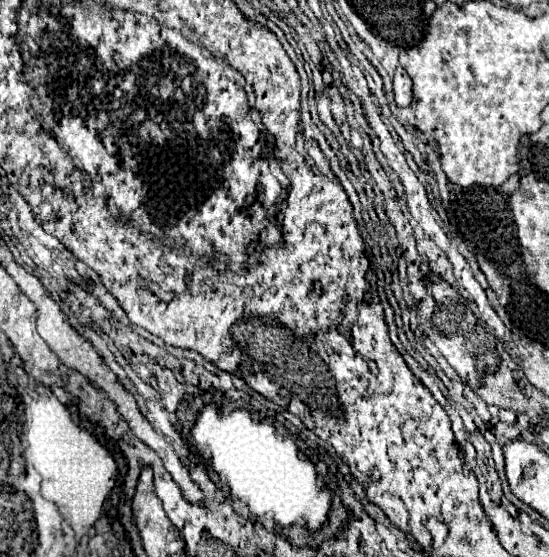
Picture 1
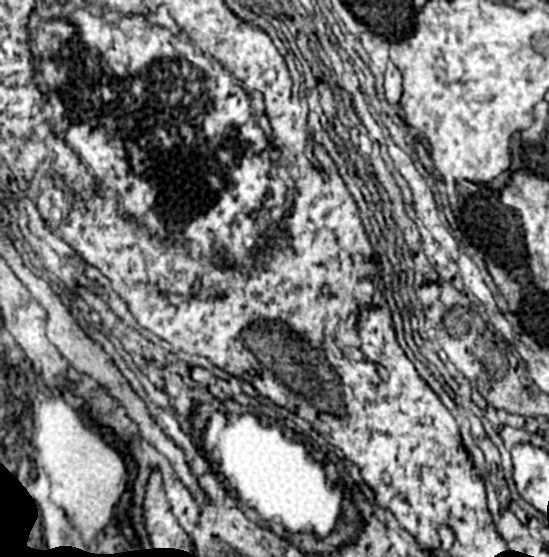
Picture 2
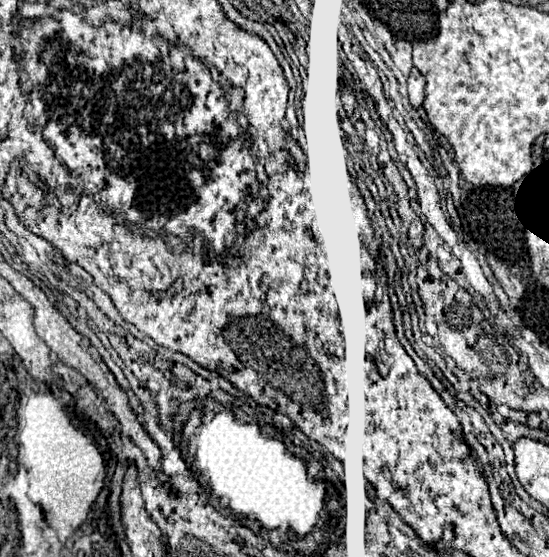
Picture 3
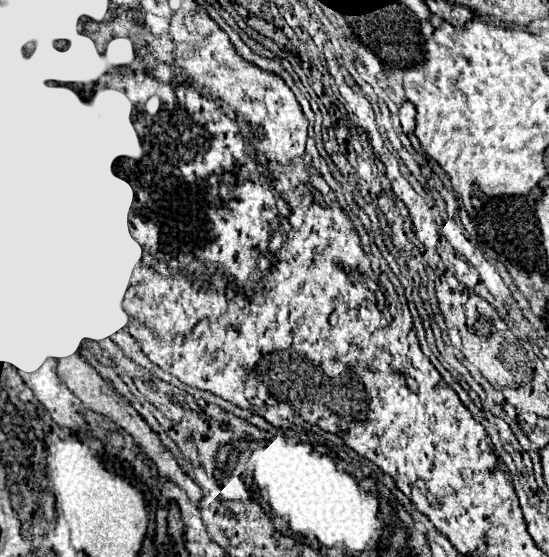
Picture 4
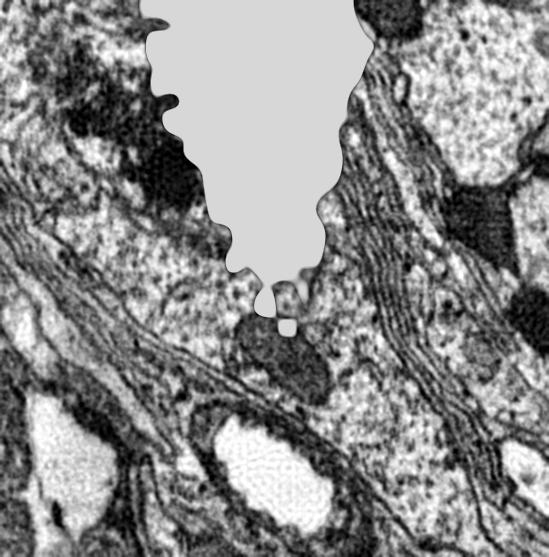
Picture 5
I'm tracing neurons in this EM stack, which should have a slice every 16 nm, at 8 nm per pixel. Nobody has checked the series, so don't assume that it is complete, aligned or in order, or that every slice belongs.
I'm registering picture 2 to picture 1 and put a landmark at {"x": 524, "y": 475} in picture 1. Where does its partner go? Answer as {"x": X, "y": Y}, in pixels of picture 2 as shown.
{"x": 533, "y": 479}

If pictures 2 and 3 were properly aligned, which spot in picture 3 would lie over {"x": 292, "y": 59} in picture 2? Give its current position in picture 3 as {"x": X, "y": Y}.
{"x": 289, "y": 64}

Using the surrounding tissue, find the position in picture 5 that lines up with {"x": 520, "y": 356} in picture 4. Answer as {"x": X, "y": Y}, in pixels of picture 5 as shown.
{"x": 484, "y": 348}

